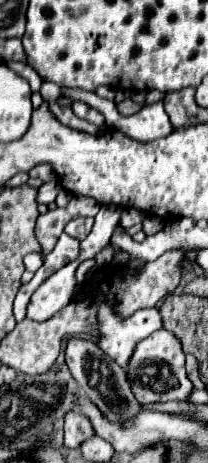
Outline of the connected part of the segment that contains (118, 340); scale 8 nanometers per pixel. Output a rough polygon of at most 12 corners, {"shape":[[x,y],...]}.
{"shape":[[98,306],[96,342],[122,368],[162,326],[156,308],[122,318]]}

